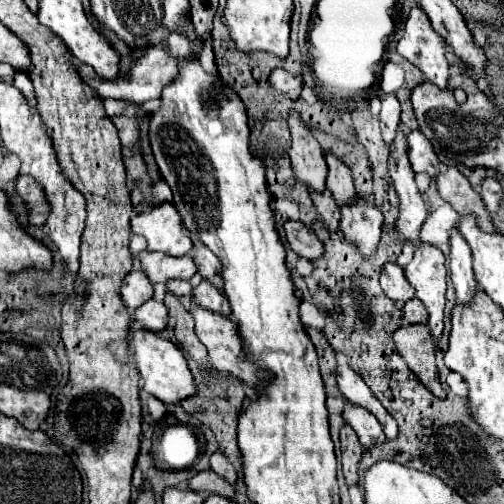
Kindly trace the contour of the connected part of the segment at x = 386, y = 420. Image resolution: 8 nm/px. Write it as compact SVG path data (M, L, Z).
M338 365L336 367L336 381L338 381L338 387L340 387L342 395L348 401L366 407L380 421L380 425L382 425L382 429L384 429L384 433L386 433L388 439L394 439L398 435L396 421L382 407L382 403L376 399L376 395L370 391L370 387L362 381L362 377L356 375L354 369L350 369L348 365Z

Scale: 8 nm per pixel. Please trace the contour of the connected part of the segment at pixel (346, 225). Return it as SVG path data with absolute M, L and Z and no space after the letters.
M356 203L356 207L342 207L340 235L356 247L362 257L370 257L380 243L382 213L364 203Z

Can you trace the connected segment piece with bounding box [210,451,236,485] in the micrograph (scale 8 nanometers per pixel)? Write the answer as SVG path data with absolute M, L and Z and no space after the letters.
M220 451L210 457L210 469L214 473L218 473L220 477L224 477L230 485L236 485L236 469L232 467L232 463Z

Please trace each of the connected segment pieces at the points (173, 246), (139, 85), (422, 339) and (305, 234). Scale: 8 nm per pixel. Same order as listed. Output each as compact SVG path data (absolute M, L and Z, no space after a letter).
M162 203L150 213L132 217L130 225L134 235L142 235L148 241L148 251L182 257L192 247L190 233L182 227L182 219L172 203Z
M172 35L168 47L170 47L170 51L164 51L162 47L146 49L130 65L130 69L126 73L118 73L114 79L102 79L102 77L98 77L98 73L92 67L86 67L86 65L76 65L76 71L86 81L86 85L90 85L98 93L100 99L120 99L120 101L126 101L132 105L144 105L150 99L158 99L162 93L162 87L166 87L166 83L170 83L170 79L174 79L174 75L178 73L176 59L198 51L198 47L194 43L190 43L188 39L182 39L182 35Z
M402 325L392 335L398 353L408 363L410 371L422 381L422 385L438 399L446 399L446 391L438 381L438 369L434 363L436 345L426 325Z
M286 221L284 223L284 233L286 233L286 241L290 245L290 249L304 259L318 259L324 251L322 243L318 241L318 237L306 229L300 221Z

